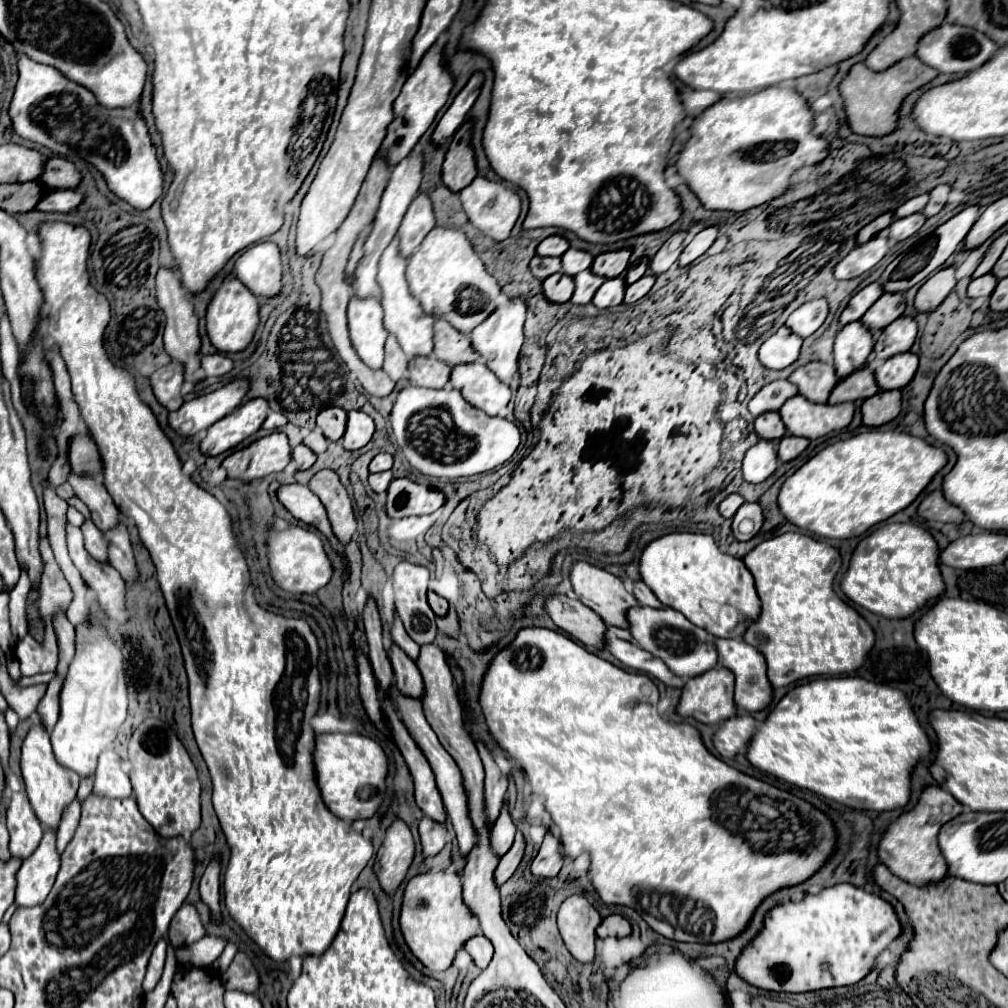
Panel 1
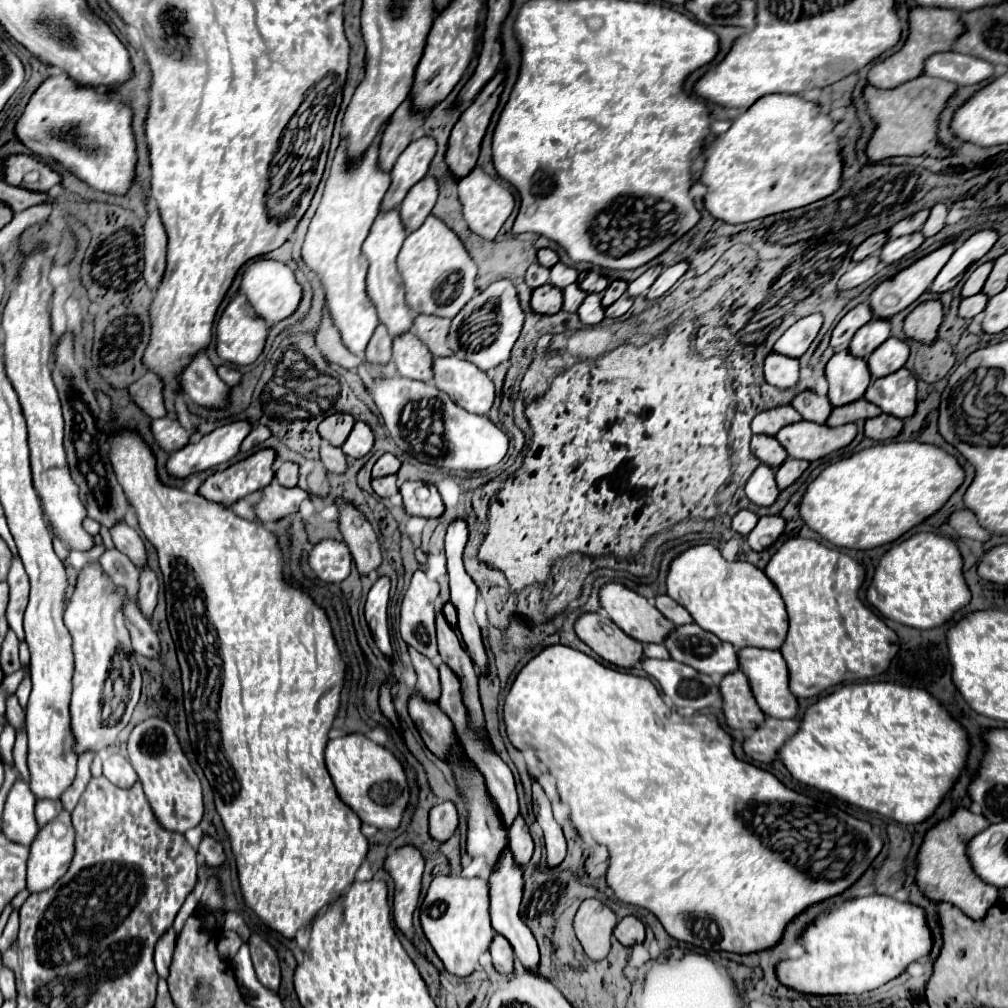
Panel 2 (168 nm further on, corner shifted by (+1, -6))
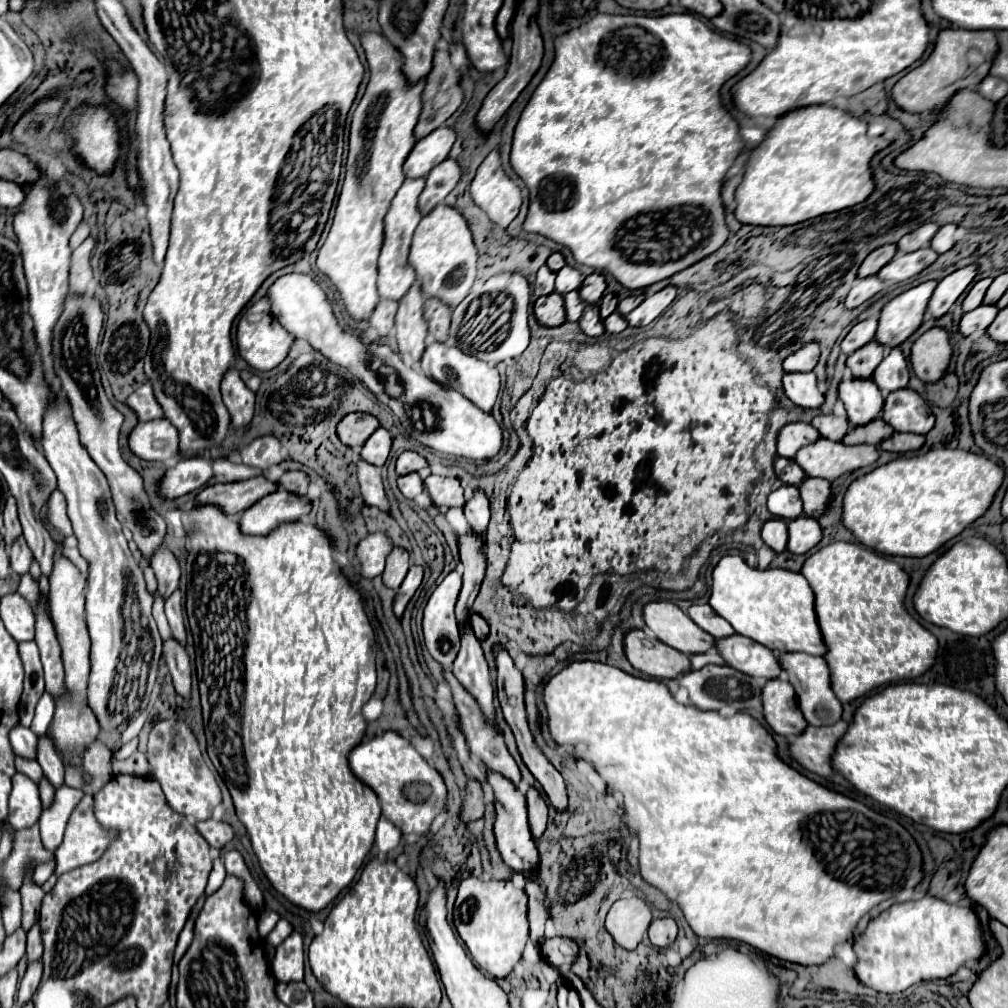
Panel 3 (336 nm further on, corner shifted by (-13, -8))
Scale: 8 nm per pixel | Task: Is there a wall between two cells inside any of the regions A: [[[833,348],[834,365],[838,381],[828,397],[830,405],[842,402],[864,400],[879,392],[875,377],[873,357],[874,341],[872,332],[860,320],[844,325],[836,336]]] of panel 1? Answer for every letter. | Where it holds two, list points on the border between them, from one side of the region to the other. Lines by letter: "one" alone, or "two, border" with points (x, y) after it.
A: two, border (870, 361), (854, 369), (838, 378)

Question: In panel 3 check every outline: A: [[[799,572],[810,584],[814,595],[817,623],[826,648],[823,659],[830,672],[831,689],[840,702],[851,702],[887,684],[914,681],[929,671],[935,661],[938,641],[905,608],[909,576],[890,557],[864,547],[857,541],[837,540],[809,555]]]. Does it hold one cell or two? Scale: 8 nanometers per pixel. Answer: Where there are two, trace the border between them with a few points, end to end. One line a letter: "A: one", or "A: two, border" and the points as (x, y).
A: one

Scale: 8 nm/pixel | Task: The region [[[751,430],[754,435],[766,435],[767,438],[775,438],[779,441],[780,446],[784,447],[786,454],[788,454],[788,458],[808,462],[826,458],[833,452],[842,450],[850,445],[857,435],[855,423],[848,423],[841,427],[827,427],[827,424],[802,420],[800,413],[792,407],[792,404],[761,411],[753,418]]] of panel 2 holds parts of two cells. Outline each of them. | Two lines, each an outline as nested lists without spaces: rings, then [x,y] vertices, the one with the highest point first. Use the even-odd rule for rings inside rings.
[[[790,404],[761,411],[753,418],[751,430],[754,435],[766,435],[767,438],[775,438],[784,427],[792,426],[799,421],[802,421],[800,413]]]
[[[802,420],[784,427],[775,439],[784,447],[788,458],[812,462],[850,445],[857,435],[856,432],[855,423],[827,427],[827,424]]]

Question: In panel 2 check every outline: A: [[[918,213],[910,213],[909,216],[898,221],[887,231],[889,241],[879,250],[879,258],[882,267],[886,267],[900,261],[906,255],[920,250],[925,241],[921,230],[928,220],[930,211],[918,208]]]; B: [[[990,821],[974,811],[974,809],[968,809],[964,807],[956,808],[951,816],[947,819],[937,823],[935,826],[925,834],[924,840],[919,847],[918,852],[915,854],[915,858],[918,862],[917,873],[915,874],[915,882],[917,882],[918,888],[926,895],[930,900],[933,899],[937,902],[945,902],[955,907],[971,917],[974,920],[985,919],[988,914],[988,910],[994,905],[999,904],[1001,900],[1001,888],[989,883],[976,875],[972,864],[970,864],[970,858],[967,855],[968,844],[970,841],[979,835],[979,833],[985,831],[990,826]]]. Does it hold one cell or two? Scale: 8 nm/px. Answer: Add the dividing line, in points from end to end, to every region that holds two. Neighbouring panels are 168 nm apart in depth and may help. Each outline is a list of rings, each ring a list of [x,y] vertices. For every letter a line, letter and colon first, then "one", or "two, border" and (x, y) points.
A: two, border (920, 232), (911, 232), (904, 236), (889, 239)
B: one

